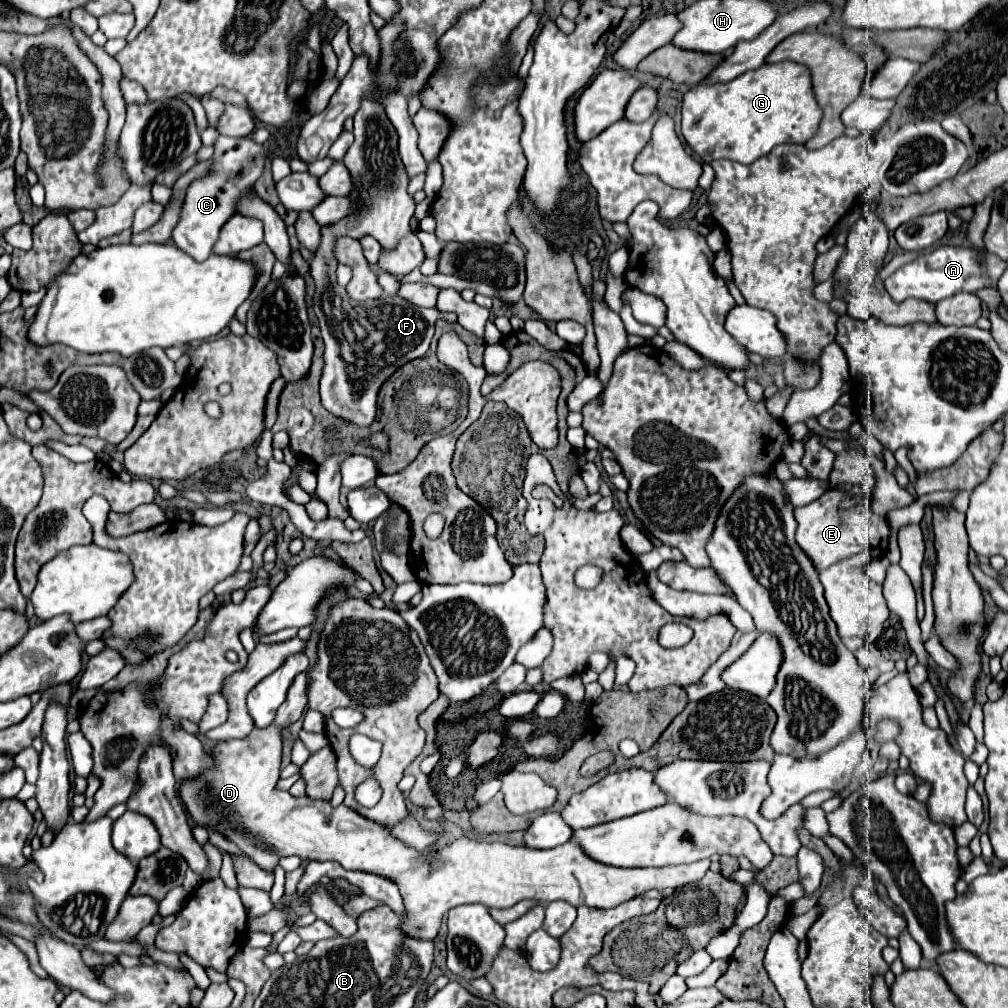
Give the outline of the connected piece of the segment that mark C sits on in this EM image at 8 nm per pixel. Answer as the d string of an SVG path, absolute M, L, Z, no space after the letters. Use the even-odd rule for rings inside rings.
M220 136L214 146L214 170L210 176L194 180L186 192L184 208L178 226L172 232L176 246L190 254L194 260L202 262L212 254L212 246L218 240L222 224L234 216L236 200L254 188L254 182L260 178L266 160L266 148L252 142L250 138L230 138Z

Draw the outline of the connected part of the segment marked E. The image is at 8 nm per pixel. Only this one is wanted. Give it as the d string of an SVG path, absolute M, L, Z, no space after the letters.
M828 490L828 492L824 492L824 496L814 500L812 504L802 506L802 508L794 508L794 516L798 522L796 542L810 556L810 560L816 564L818 570L824 570L826 566L840 562L842 558L862 552L868 546L880 548L880 554L884 554L888 548L890 526L888 526L886 518L876 516L870 510L870 506L860 506L860 508L852 508L848 512L840 512L838 504L842 498L844 498L844 492Z

